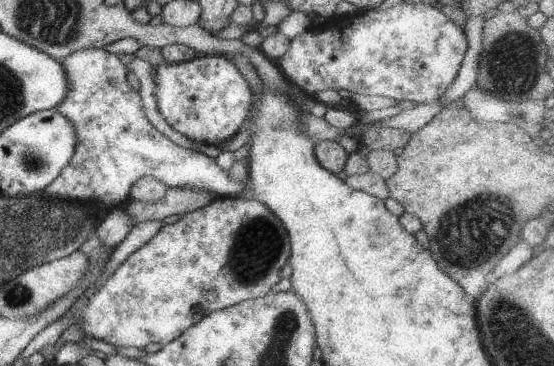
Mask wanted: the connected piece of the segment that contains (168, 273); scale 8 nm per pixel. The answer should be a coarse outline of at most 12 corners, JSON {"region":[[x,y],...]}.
{"region":[[255,199],[162,225],[81,308],[84,337],[165,345],[264,296],[291,244]]}

